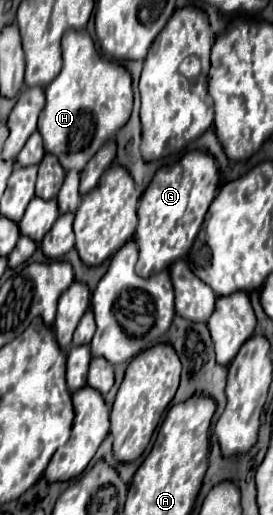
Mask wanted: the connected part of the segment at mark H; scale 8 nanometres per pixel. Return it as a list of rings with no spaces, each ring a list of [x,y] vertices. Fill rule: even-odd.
[[[66,31],[62,35],[62,71],[44,89],[46,107],[38,119],[44,149],[58,157],[60,165],[82,171],[100,145],[116,135],[132,113],[132,77],[122,65],[98,55],[86,31]]]

